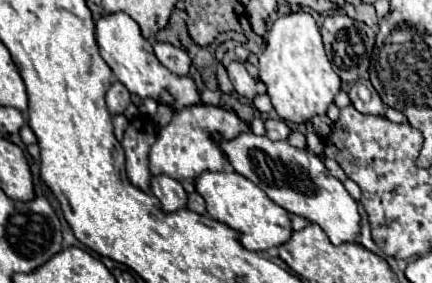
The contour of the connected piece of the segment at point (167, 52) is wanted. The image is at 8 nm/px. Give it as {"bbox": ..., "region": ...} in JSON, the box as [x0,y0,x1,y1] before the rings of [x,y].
{"bbox":[153,41,191,75],"region":[[[153,41],[153,51],[155,51],[157,59],[161,61],[161,65],[165,65],[171,73],[175,73],[175,75],[187,75],[189,73],[191,59],[183,49],[173,47],[171,43]]]}

